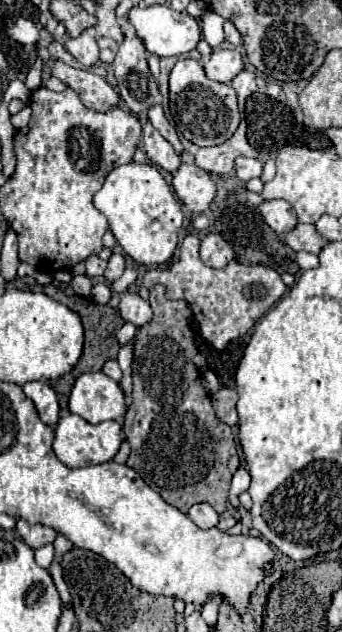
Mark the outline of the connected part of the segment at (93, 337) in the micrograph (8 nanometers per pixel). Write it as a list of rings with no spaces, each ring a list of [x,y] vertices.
[[[52,284],[44,286],[44,292],[46,292],[50,298],[54,298],[54,300],[66,304],[70,310],[74,310],[74,312],[80,316],[82,326],[84,326],[84,350],[82,350],[82,356],[80,356],[78,364],[76,364],[68,374],[64,374],[62,378],[58,378],[58,380],[52,382],[52,388],[54,388],[56,394],[58,394],[60,414],[64,416],[64,414],[68,414],[68,396],[70,396],[70,390],[72,390],[76,378],[78,378],[80,374],[86,374],[86,372],[98,372],[98,370],[102,370],[104,362],[118,358],[120,346],[118,346],[118,342],[116,342],[114,336],[116,336],[116,332],[122,328],[124,320],[120,318],[120,314],[118,314],[112,306],[108,306],[108,304],[106,304],[106,306],[98,306],[98,304],[94,304],[92,300],[82,298],[82,296],[66,296],[66,294],[62,294],[60,288],[56,288],[56,286],[52,286]]]

